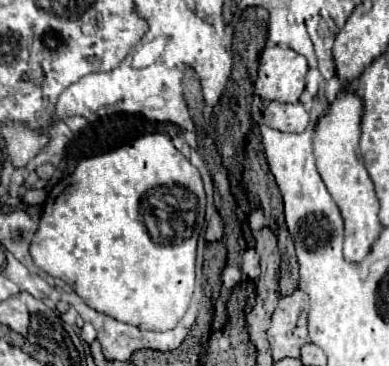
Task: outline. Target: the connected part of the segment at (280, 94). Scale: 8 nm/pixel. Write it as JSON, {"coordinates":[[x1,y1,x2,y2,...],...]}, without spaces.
{"coordinates":[[270,16,268,21,268,39,264,47,264,52,260,56,260,68,258,68,258,80,254,82,254,92,264,98,264,100,276,100,276,102,298,102,300,94,304,92,306,86,306,72,308,64,306,58,296,54,292,48,280,48,270,40]]}

